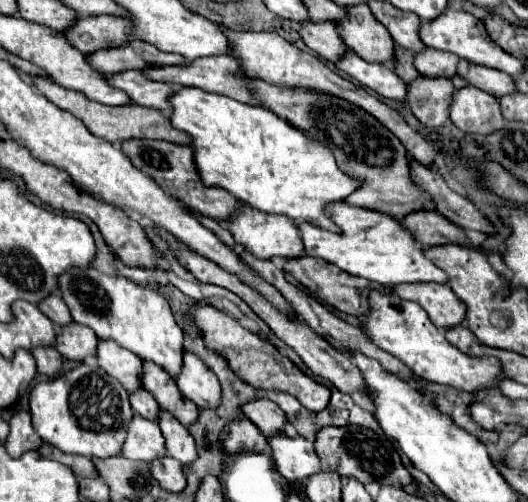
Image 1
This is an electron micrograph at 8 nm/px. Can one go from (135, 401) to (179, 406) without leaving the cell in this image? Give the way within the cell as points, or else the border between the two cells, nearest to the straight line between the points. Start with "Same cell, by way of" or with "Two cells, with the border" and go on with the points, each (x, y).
Two cells, with the border (141, 387), (144, 387), (150, 394), (152, 394), (152, 396), (156, 399), (156, 402), (158, 402), (158, 406), (161, 409)

